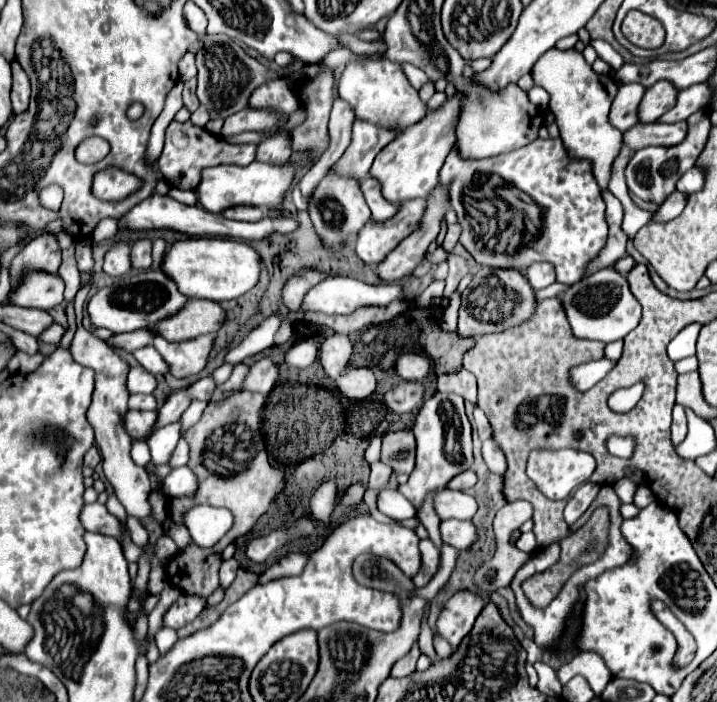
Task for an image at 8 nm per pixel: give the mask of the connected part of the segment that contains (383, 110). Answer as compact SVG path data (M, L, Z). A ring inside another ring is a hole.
M379 53L361 57L351 61L339 79L339 97L347 99L351 107L355 107L355 115L359 119L367 119L371 123L379 123L381 127L393 127L403 131L411 123L417 123L427 115L425 103L419 99L417 89L411 87L407 77L403 75L403 67L385 59Z

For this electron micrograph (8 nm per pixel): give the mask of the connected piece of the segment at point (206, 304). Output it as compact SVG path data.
M189 299L175 315L155 323L151 331L171 343L215 333L225 319L225 311L207 299Z

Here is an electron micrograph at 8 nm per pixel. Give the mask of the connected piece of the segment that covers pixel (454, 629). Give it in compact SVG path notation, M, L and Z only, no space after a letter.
M457 591L443 607L439 619L437 619L437 631L451 643L451 647L457 647L461 639L471 631L475 617L485 607L485 601L475 595L473 591Z

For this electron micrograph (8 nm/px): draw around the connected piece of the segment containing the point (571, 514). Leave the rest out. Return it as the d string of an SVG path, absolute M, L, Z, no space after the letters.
M585 483L581 485L565 507L567 523L575 523L589 509L589 505L595 501L595 497L597 497L597 484Z

